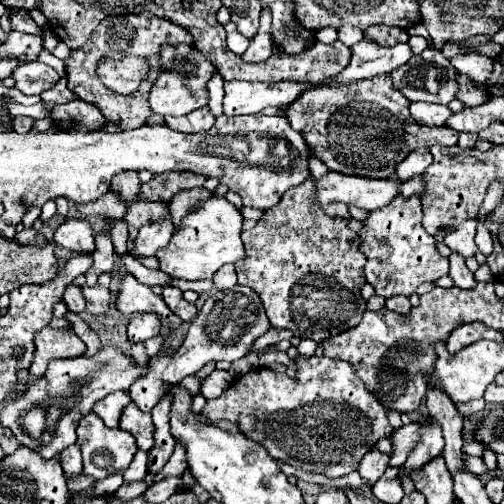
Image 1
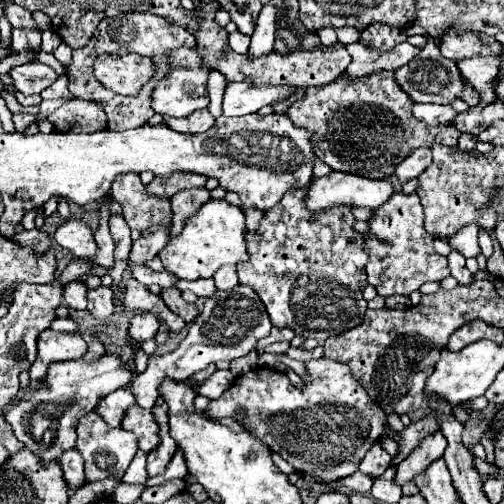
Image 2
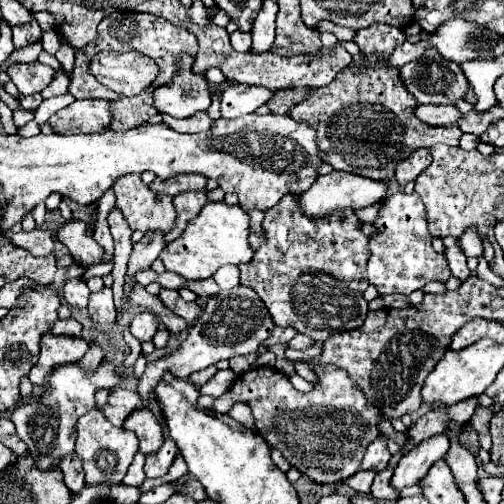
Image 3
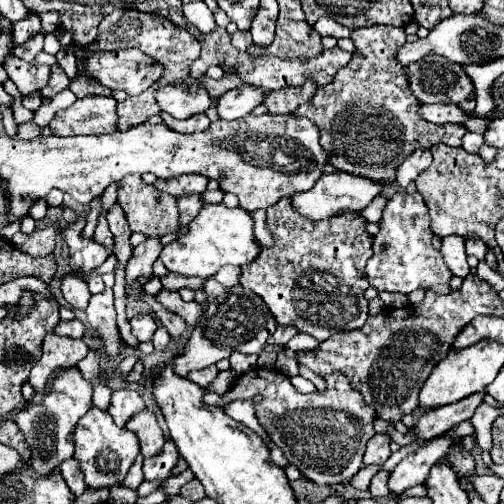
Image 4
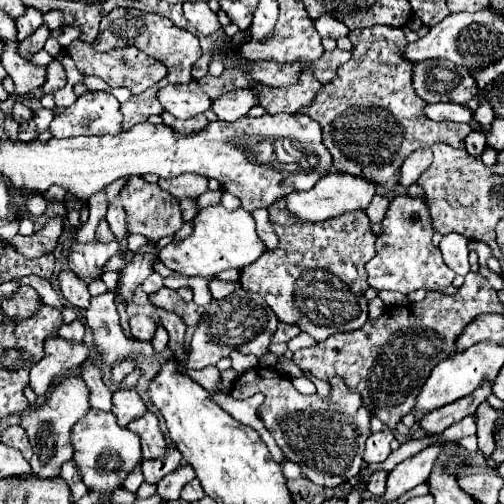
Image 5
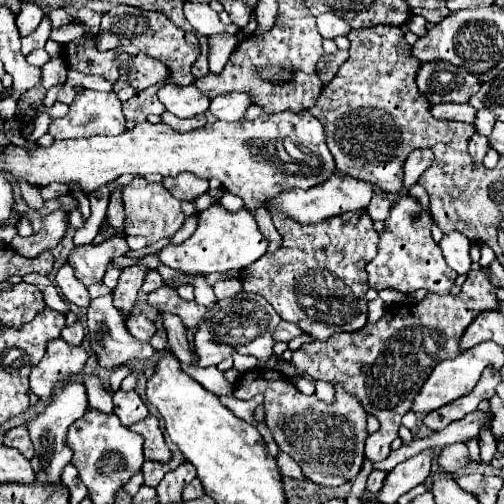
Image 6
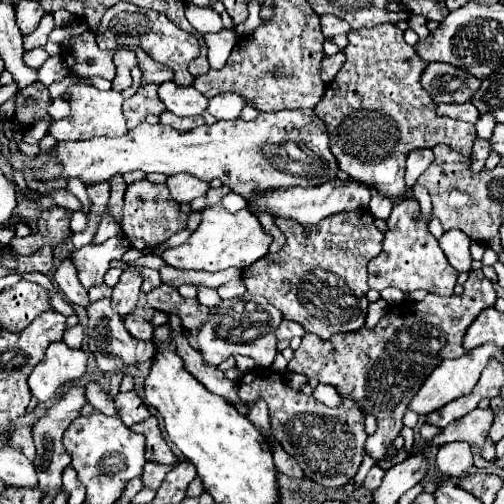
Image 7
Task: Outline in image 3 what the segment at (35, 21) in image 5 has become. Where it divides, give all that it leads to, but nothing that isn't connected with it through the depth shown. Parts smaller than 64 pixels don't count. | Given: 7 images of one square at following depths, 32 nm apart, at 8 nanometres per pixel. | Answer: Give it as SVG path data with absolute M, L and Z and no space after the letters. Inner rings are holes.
M36 22L26 24L26 26L14 26L12 34L14 34L14 48L24 48L42 38L42 30Z

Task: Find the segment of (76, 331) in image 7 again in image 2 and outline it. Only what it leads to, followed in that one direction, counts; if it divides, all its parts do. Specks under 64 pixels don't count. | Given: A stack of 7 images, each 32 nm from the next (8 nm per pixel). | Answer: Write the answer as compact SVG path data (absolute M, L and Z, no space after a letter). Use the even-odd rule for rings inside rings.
M56 318L52 324L50 324L50 328L52 330L56 330L56 332L76 332L76 322L74 320L70 320L70 318Z

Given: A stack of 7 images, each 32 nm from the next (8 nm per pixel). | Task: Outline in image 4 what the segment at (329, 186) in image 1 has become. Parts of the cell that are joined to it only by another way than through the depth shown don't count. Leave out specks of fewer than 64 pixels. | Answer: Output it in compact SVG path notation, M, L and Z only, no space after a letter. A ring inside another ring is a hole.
M332 172L332 174L320 176L320 180L308 192L300 192L292 196L292 206L302 216L308 216L310 220L326 220L328 216L336 216L336 212L364 210L380 194L382 194L380 182L374 182L362 176L354 176L354 174L346 174L346 172Z

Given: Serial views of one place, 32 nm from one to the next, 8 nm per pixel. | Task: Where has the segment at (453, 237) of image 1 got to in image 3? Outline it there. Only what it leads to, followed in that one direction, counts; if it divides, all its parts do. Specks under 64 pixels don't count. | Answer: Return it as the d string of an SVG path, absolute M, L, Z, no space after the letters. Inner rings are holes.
M466 228L466 232L458 238L460 242L460 248L464 250L466 256L482 256L482 242L480 242L480 236L476 232L476 228Z

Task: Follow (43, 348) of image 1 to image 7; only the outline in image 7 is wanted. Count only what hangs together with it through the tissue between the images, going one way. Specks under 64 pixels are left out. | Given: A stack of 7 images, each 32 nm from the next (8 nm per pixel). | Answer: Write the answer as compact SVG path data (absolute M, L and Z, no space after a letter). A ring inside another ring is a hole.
M52 342L44 360L32 368L28 378L30 392L40 400L50 400L64 382L72 382L86 372L86 352L74 350L66 342Z

